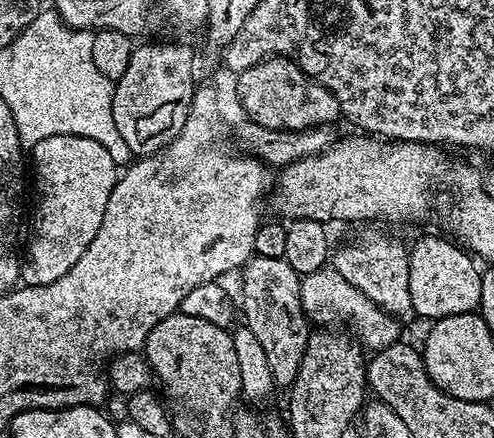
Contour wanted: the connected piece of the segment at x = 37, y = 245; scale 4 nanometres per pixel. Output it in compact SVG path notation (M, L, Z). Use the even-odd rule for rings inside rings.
M60 134L54 136L54 182L44 182L36 193L38 206L34 233L30 236L30 245L24 248L24 263L20 268L20 280L26 286L44 286L56 282L84 254L84 250L96 238L96 230L104 222L104 210L108 210L108 198L112 198L112 190L120 175L119 165L112 162L112 154L104 150L100 142L92 138L84 138L76 134Z

